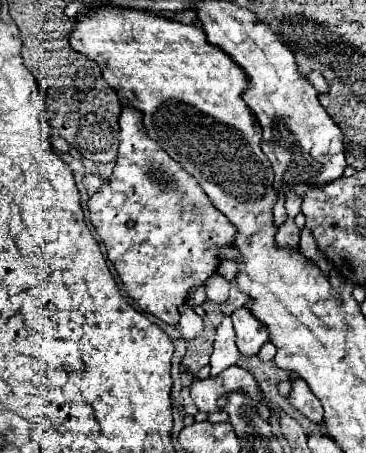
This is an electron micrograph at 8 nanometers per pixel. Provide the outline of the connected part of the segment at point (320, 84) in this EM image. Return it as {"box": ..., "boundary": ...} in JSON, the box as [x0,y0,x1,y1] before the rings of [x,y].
{"box":[307,71,329,93],"boundary":[[[313,71],[307,75],[307,81],[311,81],[311,85],[317,89],[317,93],[327,93],[329,91],[329,83],[323,79],[323,75],[319,71]]]}

